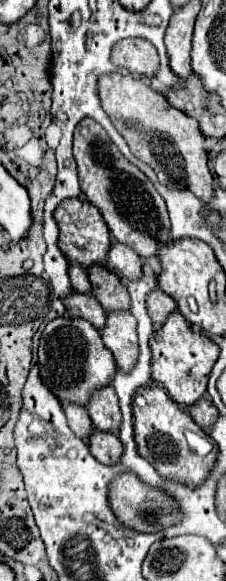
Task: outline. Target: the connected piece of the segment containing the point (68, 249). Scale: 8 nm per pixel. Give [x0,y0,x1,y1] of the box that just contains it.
[54,198,110,268]

